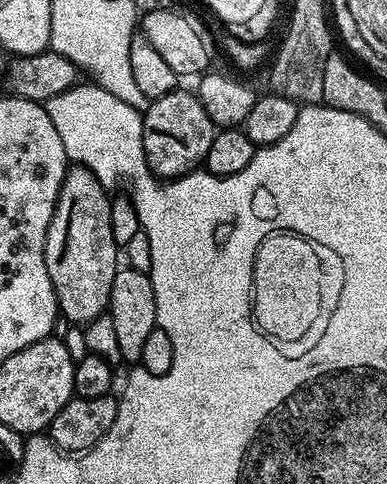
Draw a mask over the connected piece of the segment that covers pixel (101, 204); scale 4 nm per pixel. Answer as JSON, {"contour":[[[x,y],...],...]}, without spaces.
{"contour":[[[69,165],[66,176],[58,192],[58,204],[54,208],[54,216],[50,220],[50,228],[46,232],[46,272],[50,272],[50,284],[56,293],[56,305],[59,313],[68,322],[87,324],[93,322],[109,309],[111,285],[118,269],[116,253],[118,247],[114,240],[114,232],[110,232],[110,208],[112,198],[109,191],[99,182],[85,166]]]}

